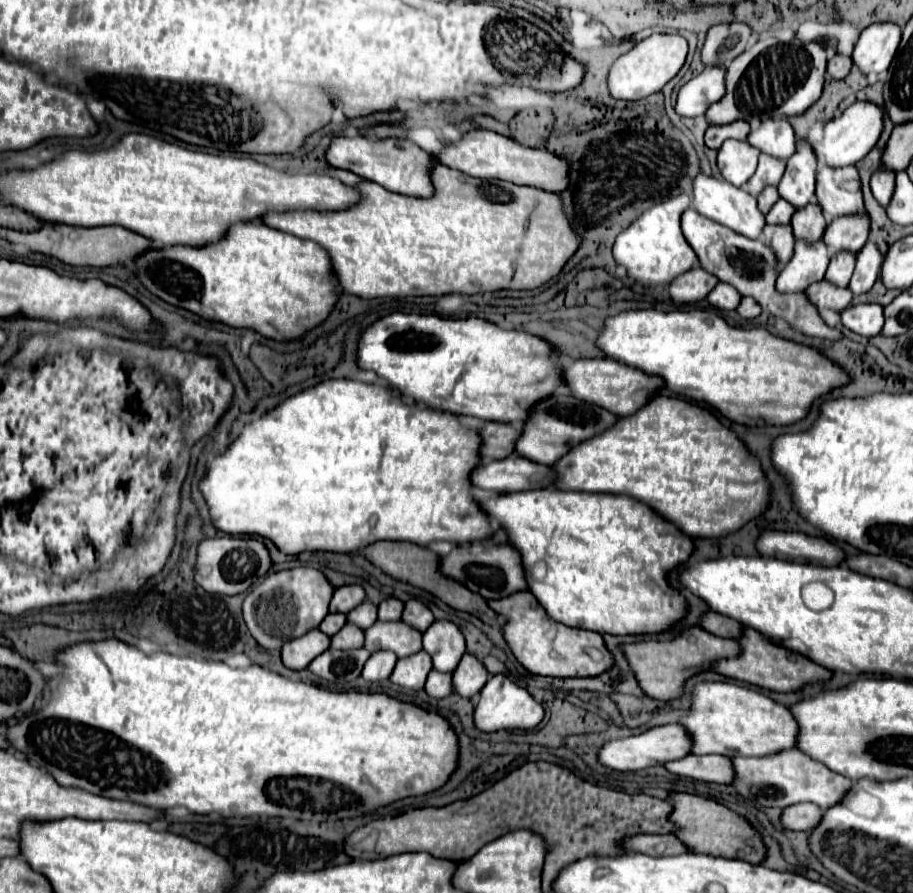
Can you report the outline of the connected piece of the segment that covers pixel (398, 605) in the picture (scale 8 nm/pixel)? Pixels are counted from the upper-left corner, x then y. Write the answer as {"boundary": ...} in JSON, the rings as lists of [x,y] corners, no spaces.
{"boundary":[[[387,598],[379,604],[379,620],[381,622],[401,620],[401,612],[403,612],[403,602],[399,602],[397,598]]]}

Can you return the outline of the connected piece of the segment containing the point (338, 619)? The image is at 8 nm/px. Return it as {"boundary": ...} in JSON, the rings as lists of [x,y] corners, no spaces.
{"boundary":[[[327,614],[325,620],[321,622],[319,630],[327,636],[335,636],[335,632],[339,632],[345,626],[345,622],[347,622],[345,614]]]}

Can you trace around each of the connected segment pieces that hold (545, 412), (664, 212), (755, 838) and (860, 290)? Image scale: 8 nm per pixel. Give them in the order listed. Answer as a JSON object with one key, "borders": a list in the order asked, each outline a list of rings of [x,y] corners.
{"borders":[[[[565,392],[551,394],[537,404],[533,404],[527,412],[527,420],[523,424],[523,430],[519,438],[515,440],[515,452],[519,456],[525,456],[533,462],[539,464],[553,464],[567,448],[575,446],[577,440],[587,440],[587,436],[593,436],[595,432],[603,432],[603,428],[609,428],[609,424],[615,424],[617,416],[593,406],[593,404],[583,404],[581,400],[575,400],[573,396]]],[[[679,194],[661,204],[655,204],[617,236],[613,244],[613,256],[617,264],[623,264],[627,268],[627,274],[631,278],[645,286],[667,286],[675,276],[691,270],[697,264],[697,256],[687,244],[679,226],[679,218],[683,210],[689,208],[689,202],[691,200],[687,194]]],[[[673,792],[669,794],[669,802],[673,804],[673,812],[669,814],[669,822],[675,826],[675,836],[691,850],[691,852],[703,852],[711,856],[727,856],[745,860],[751,864],[759,864],[765,856],[765,846],[761,842],[761,836],[735,812],[727,810],[725,806],[707,800],[703,796],[685,794],[685,792]]],[[[869,240],[857,254],[855,272],[849,282],[849,290],[853,292],[853,296],[869,292],[879,276],[879,270],[881,270],[881,254],[879,254],[877,246]]]]}

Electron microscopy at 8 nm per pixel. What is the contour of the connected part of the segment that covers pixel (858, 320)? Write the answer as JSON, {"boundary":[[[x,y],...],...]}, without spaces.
{"boundary":[[[855,304],[841,312],[841,322],[861,336],[877,336],[883,328],[883,308],[879,304]]]}

